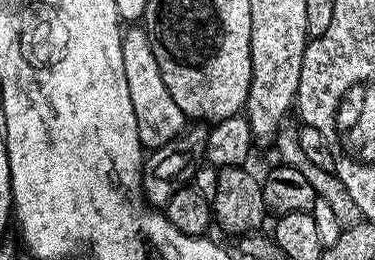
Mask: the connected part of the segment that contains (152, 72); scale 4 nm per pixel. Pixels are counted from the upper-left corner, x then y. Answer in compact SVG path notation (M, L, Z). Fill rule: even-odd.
M129 26L121 33L121 49L123 50L123 70L127 74L127 90L131 94L131 107L135 109L135 126L139 126L139 138L146 149L152 150L171 142L187 127L187 118L179 106L175 106L175 98L171 98L171 90L163 83L163 74L159 74L159 62L155 62L155 53L151 50L149 35L144 27Z

